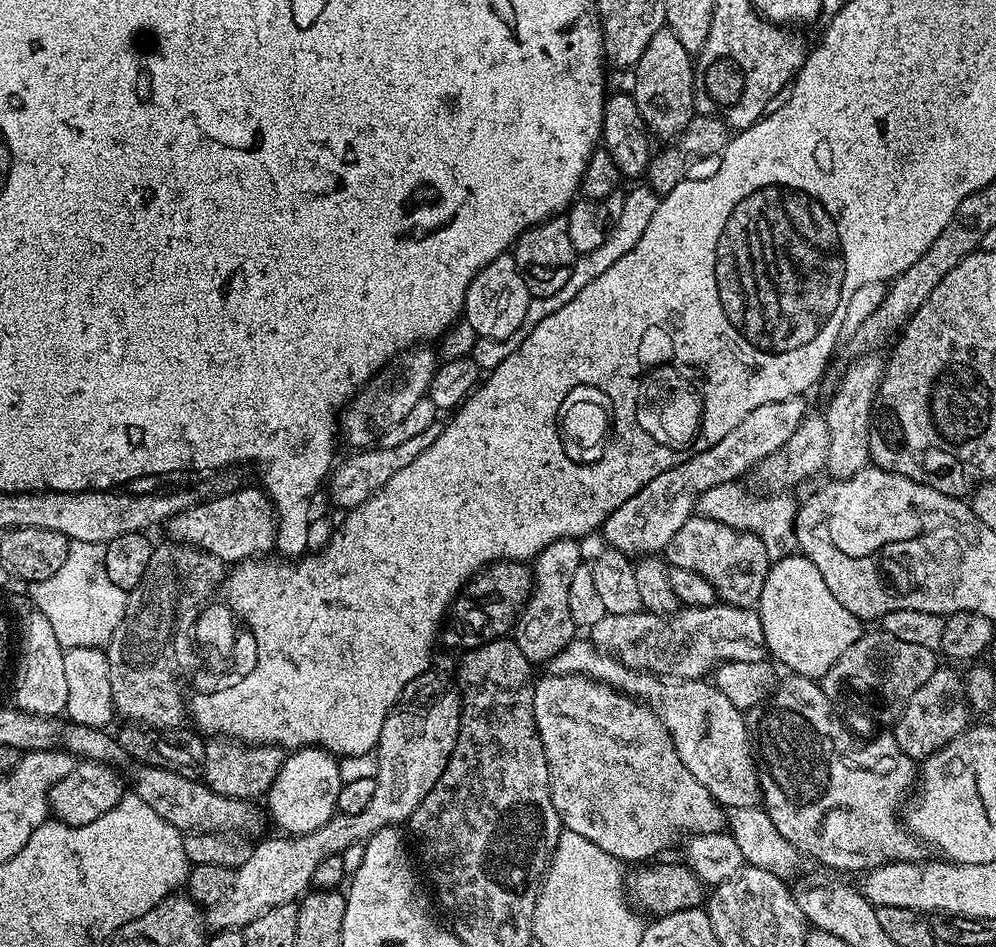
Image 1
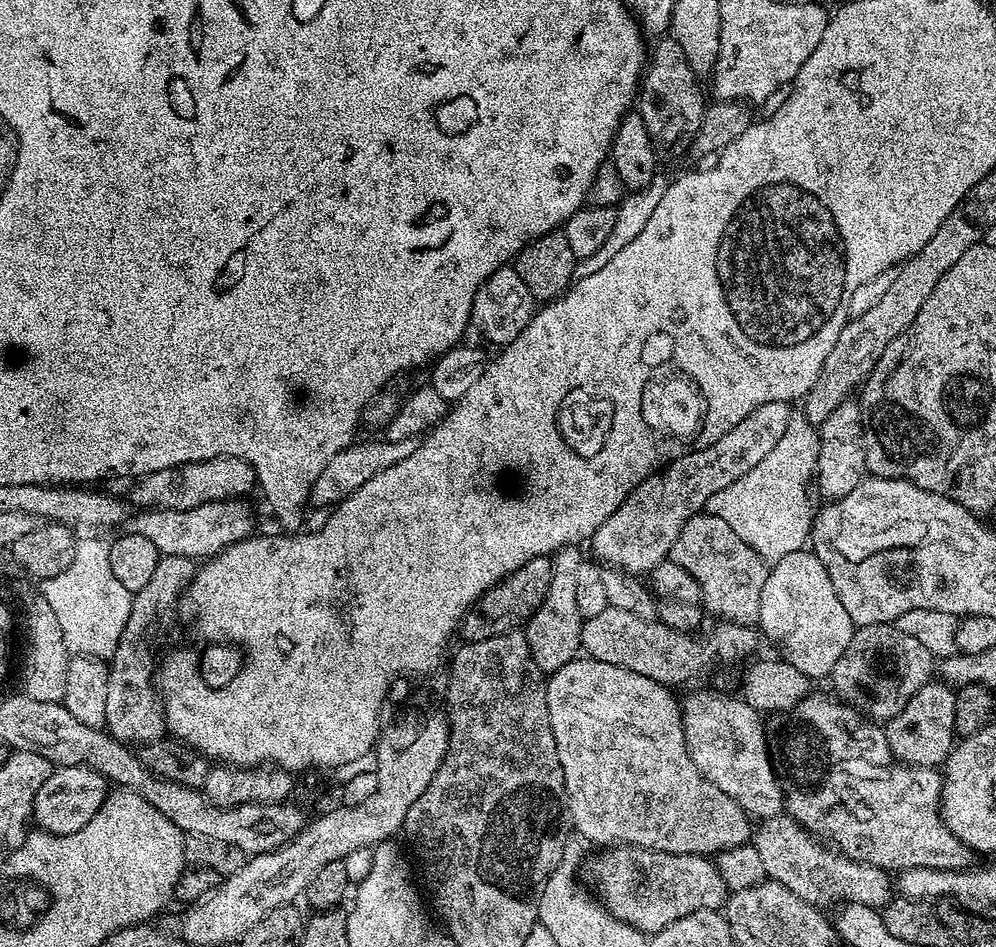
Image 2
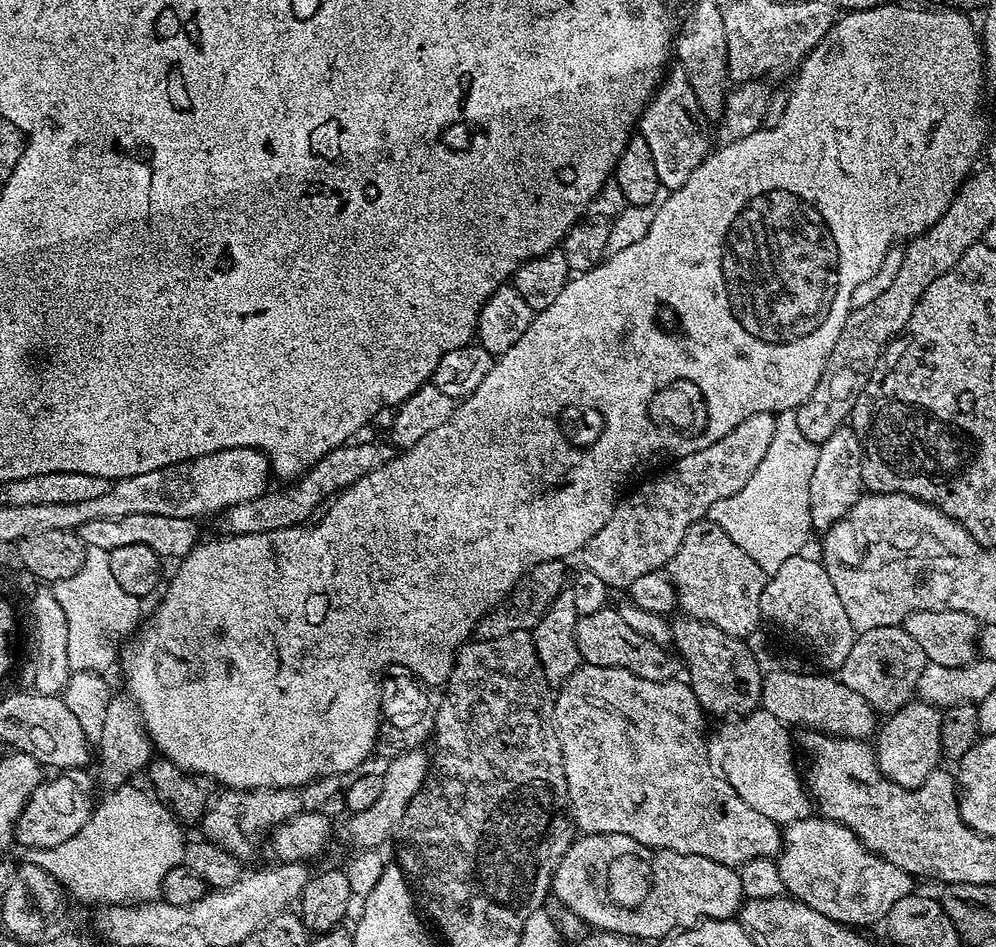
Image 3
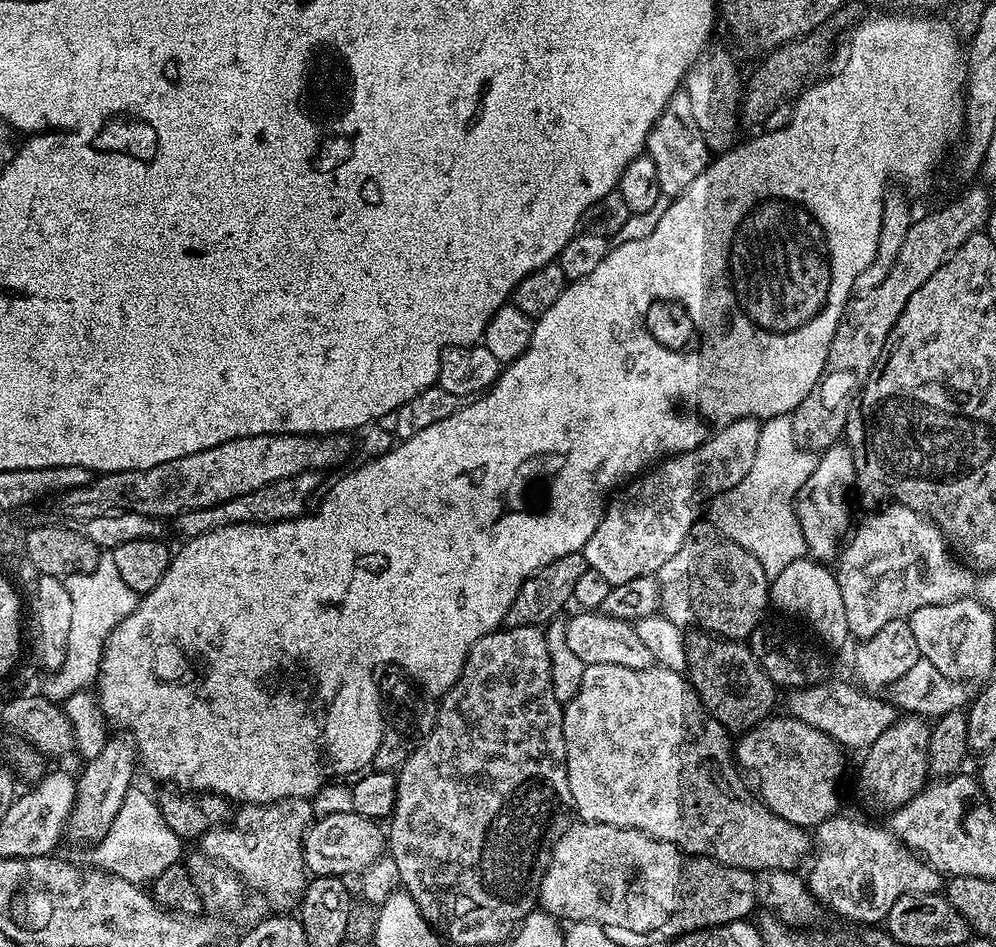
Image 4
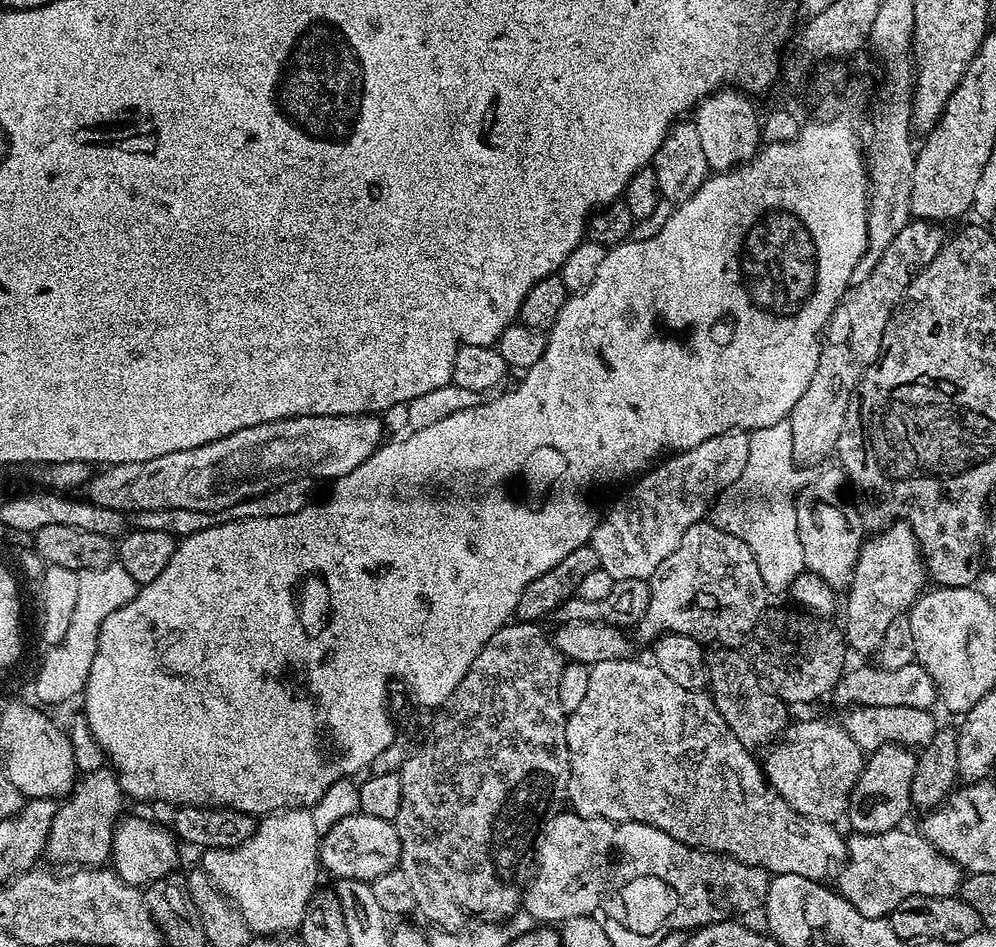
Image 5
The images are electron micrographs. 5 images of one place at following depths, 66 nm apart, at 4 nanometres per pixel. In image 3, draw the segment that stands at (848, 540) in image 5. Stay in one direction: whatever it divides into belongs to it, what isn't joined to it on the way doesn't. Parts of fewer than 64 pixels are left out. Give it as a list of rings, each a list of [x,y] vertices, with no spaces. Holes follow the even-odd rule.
[[[850,426],[834,430],[834,434],[830,434],[830,438],[826,438],[826,442],[822,442],[819,446],[818,462],[814,466],[814,474],[810,474],[809,508],[813,529],[826,530],[844,517],[865,491],[862,482],[862,446],[858,434]]]

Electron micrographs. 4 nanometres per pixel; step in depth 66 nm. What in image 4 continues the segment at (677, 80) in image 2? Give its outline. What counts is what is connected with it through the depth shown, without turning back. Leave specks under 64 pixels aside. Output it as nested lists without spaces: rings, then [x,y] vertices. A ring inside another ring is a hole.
[[[687,91],[673,93],[666,110],[654,122],[648,135],[646,155],[654,158],[654,166],[658,170],[658,186],[661,197],[675,198],[680,196],[706,170],[710,163],[710,153],[706,140],[702,138],[702,130],[698,130],[698,122],[694,122],[691,113],[690,98]]]

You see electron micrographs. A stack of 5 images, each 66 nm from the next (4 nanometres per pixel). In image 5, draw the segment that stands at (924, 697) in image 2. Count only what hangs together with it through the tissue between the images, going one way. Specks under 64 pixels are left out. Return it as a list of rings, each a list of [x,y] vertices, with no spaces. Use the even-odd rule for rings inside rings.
[[[884,744],[878,750],[874,750],[865,759],[864,769],[854,786],[854,790],[848,799],[846,820],[852,823],[851,831],[862,834],[882,834],[886,830],[894,830],[905,823],[904,815],[913,811],[910,784],[914,782],[914,768],[916,766],[917,753],[913,749],[905,748],[902,744]]]

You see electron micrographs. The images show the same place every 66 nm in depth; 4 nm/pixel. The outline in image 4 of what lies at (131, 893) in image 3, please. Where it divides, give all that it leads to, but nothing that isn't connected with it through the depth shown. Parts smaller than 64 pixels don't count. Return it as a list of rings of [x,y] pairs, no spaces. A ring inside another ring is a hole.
[[[133,786],[126,794],[110,830],[93,847],[96,849],[92,852],[91,863],[103,871],[126,878],[131,884],[144,886],[181,859],[180,847],[180,836],[174,834],[170,826],[166,826],[155,799],[151,795],[147,796],[140,786]]]

